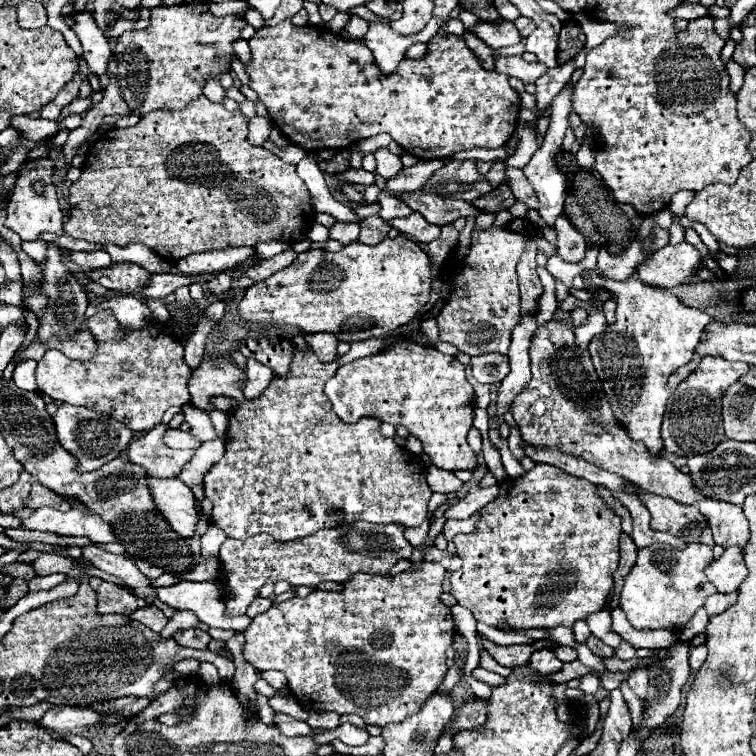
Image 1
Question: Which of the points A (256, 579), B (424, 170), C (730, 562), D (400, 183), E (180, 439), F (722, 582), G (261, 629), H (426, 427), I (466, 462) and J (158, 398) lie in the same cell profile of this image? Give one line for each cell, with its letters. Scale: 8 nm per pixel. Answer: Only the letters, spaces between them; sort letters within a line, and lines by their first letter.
A
B D
C F
E
G
H I
J

